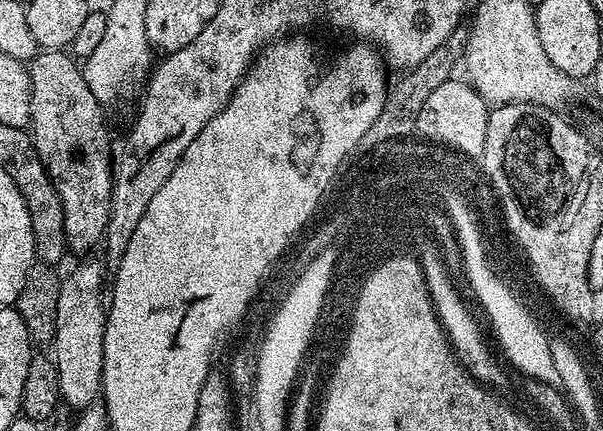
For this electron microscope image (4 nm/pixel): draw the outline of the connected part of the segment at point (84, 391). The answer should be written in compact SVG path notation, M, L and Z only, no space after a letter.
M100 260L85 261L73 269L70 277L66 276L59 287L59 308L56 311L56 335L51 342L56 369L59 371L59 389L62 402L75 411L85 409L98 400L101 395L103 365L103 335L105 334L105 315L107 312L107 277L106 266Z

